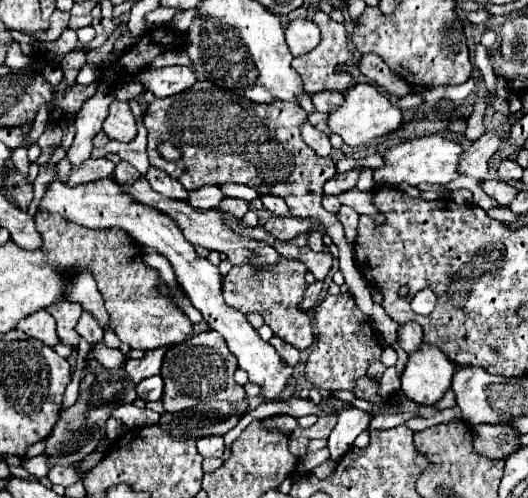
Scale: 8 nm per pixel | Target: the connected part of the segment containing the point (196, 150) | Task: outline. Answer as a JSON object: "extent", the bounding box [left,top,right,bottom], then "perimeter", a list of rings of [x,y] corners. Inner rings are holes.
{"extent":[144,81,398,345],"perimeter":[[[198,81],[194,87],[184,91],[184,117],[180,115],[176,97],[154,99],[148,105],[144,125],[148,129],[150,165],[164,169],[188,191],[200,189],[202,185],[218,185],[228,181],[242,183],[266,195],[282,197],[294,217],[324,221],[328,235],[340,249],[340,271],[346,279],[348,291],[356,297],[354,301],[358,301],[358,307],[368,315],[370,323],[382,335],[382,339],[392,345],[398,335],[398,323],[386,317],[382,305],[372,301],[370,287],[354,261],[352,243],[346,241],[344,229],[336,221],[336,215],[328,213],[320,203],[322,187],[336,175],[336,165],[332,157],[320,157],[304,143],[300,137],[300,125],[304,119],[306,111],[298,103],[272,101],[270,105],[254,105],[242,95],[220,89],[212,81]],[[160,141],[172,141],[176,147],[180,147],[184,153],[182,159],[176,163],[164,161],[156,149]]]}

